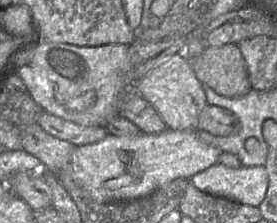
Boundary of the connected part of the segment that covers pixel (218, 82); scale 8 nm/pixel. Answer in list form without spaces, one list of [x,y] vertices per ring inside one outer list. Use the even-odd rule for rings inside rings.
[[[236,44],[207,47],[190,65],[203,86],[226,98],[239,98],[251,90],[246,62]]]

